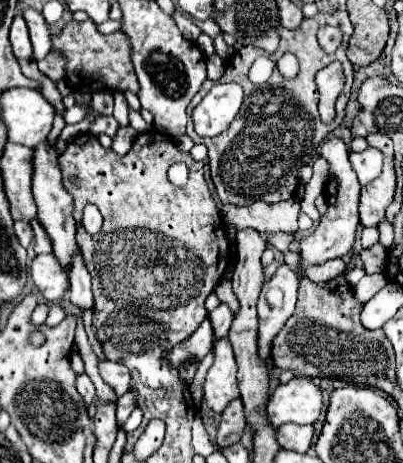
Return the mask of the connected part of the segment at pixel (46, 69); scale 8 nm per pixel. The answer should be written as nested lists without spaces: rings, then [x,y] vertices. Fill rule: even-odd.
[[[58,51],[50,53],[46,59],[42,59],[42,63],[38,63],[38,69],[52,81],[58,81],[66,75],[66,61],[62,57],[64,55],[58,55]]]

